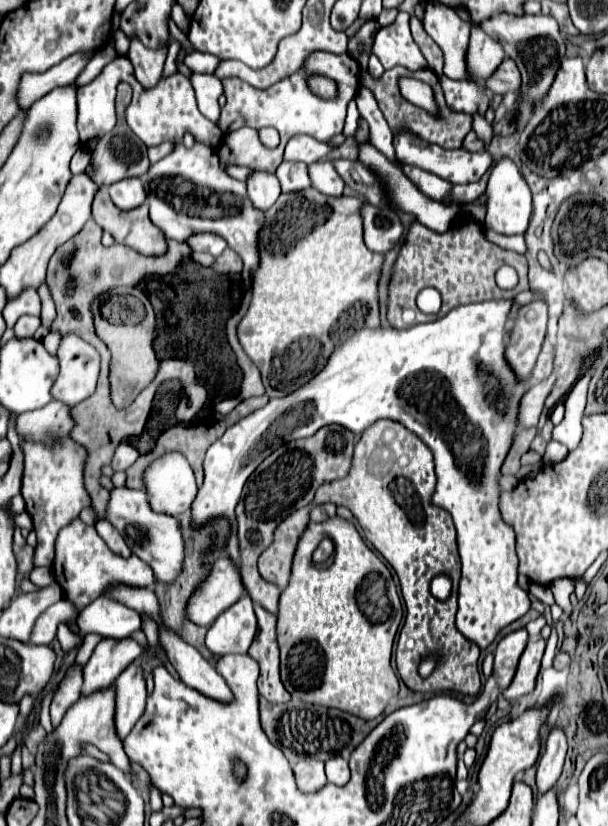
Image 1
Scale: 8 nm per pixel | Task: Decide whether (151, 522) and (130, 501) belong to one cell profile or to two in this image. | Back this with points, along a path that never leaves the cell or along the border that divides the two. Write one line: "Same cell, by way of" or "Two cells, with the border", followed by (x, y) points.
Same cell, by way of (135, 517)

